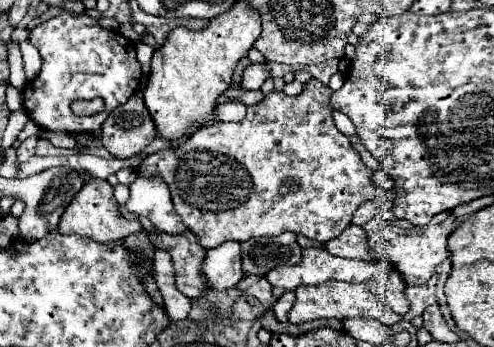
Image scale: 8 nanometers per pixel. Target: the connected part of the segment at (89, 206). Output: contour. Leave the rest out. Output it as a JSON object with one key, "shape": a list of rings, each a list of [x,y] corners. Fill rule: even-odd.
{"shape":[[[105,179],[87,181],[81,187],[81,191],[73,197],[71,205],[65,209],[59,223],[61,235],[81,235],[97,243],[115,243],[131,233],[137,233],[139,229],[141,229],[139,221],[129,221],[119,213],[119,203],[113,199],[113,187]]]}

